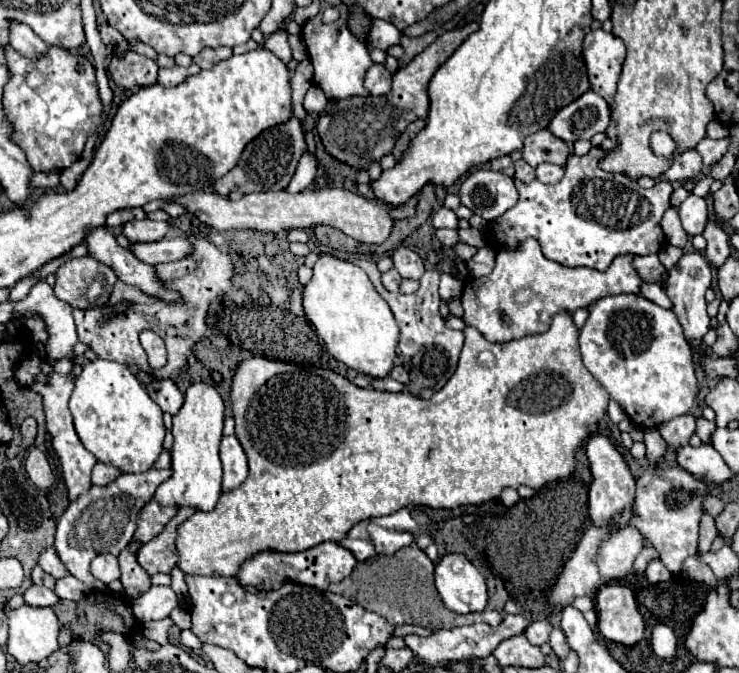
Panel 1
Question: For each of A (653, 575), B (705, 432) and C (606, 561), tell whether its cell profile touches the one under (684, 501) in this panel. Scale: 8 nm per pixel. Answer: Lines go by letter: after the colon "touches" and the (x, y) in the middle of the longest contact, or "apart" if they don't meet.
A: touches (665, 566)
B: apart
C: touches (639, 532)

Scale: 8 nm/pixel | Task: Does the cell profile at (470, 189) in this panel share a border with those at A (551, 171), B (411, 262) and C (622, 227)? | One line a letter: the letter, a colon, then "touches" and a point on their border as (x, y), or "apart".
A: apart
B: apart
C: touches (512, 206)

